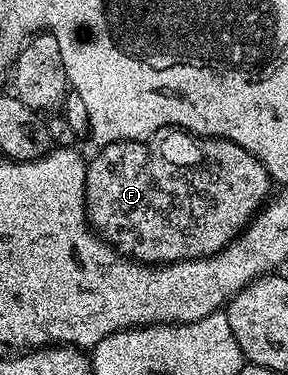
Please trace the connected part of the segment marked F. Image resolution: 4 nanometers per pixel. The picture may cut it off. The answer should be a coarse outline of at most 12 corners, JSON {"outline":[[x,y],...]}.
{"outline":[[157,130],[86,167],[119,254],[219,254],[271,197],[240,144]]}

